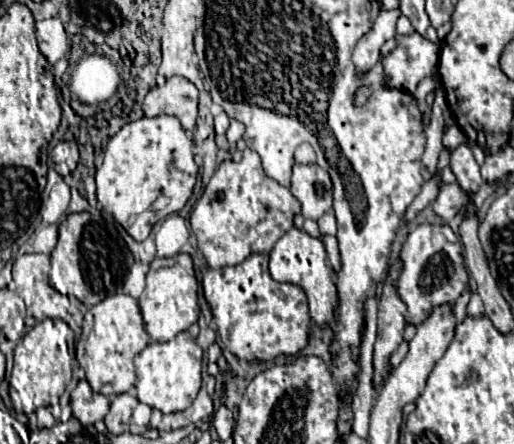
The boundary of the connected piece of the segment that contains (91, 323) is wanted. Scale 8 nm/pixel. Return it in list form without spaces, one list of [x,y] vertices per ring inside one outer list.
[[[112,295],[88,309],[84,331],[76,344],[76,359],[86,371],[86,379],[96,393],[118,395],[134,387],[134,357],[148,345],[138,299],[130,295]]]

